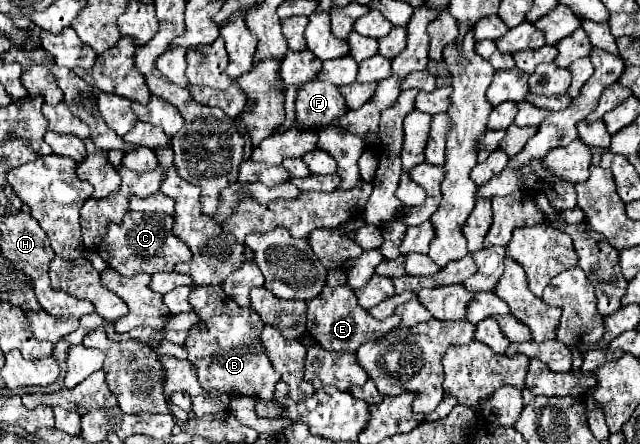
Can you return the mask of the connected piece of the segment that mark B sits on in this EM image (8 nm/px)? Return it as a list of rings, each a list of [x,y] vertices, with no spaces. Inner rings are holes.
[[[194,285],[190,305],[200,317],[200,325],[190,329],[184,341],[184,349],[188,351],[188,359],[196,369],[200,385],[206,391],[216,389],[230,397],[248,395],[254,399],[270,401],[280,377],[262,351],[264,347],[260,345],[260,333],[264,329],[264,323],[258,313],[250,311],[248,307],[242,309],[240,305],[236,305],[220,285]]]

